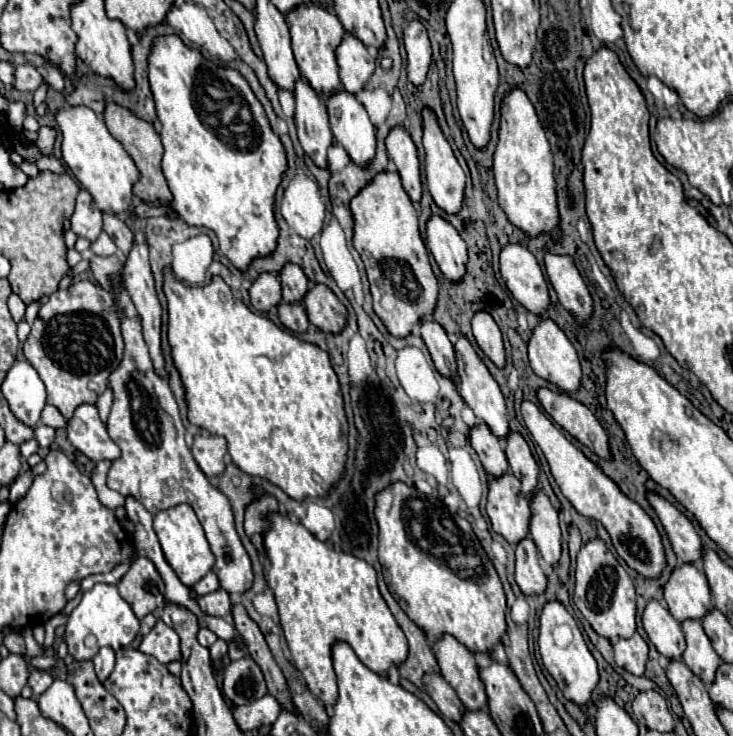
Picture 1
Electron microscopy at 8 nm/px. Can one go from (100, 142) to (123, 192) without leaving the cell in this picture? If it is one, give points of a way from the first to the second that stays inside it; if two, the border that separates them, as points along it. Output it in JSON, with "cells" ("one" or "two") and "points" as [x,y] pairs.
{"cells":"one","points":[[102,167],[112,186]]}

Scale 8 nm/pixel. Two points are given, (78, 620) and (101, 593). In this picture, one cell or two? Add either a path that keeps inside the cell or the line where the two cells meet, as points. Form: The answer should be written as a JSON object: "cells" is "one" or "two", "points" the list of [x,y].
{"cells":"one","points":[[75,617]]}

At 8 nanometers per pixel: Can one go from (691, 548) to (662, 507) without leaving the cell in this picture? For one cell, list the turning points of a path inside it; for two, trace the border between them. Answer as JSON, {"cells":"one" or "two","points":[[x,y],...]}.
{"cells":"one","points":[[682,545]]}

